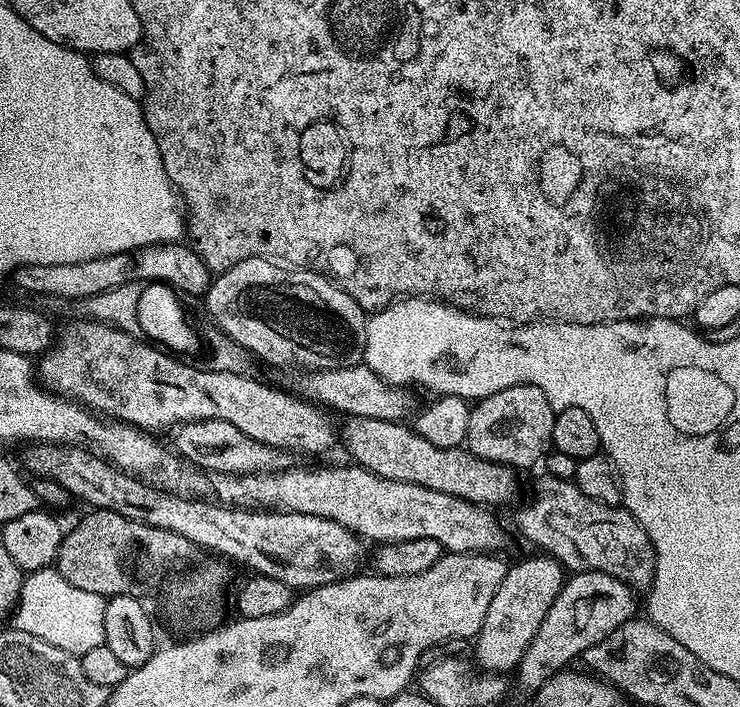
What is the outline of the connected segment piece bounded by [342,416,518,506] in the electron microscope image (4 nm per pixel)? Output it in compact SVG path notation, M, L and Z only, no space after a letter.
M349 416L343 421L342 444L353 456L355 463L361 468L370 470L394 482L410 482L418 486L426 486L430 490L438 490L442 494L454 494L471 504L493 506L492 504L508 504L516 496L517 469L509 464L490 462L486 458L478 458L467 447L443 448L434 446L434 442L426 442L416 433L415 427L395 420L379 420L378 418L362 418Z

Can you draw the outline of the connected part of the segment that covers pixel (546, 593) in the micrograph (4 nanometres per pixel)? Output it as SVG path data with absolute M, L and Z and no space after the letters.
M535 554L520 560L504 573L498 590L494 590L494 599L490 601L490 610L486 610L486 618L482 618L480 635L475 637L476 660L485 672L508 674L520 663L526 646L538 634L538 626L542 626L542 618L546 618L546 610L558 598L566 579L566 572L559 561L547 554Z

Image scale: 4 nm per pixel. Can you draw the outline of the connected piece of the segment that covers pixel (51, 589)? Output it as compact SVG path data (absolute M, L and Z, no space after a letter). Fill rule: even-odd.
M55 567L39 568L25 575L15 612L15 631L34 634L34 638L42 638L42 642L50 642L50 646L58 646L75 656L94 650L104 642L105 597L70 585Z

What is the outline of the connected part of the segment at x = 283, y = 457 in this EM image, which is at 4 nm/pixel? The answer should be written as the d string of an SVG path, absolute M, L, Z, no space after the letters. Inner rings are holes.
M206 418L205 420L188 420L171 429L171 447L177 456L187 460L195 468L208 474L218 476L241 476L242 474L260 474L262 472L281 472L293 467L293 453L274 446L266 446L242 434L234 422L222 422L222 418Z

